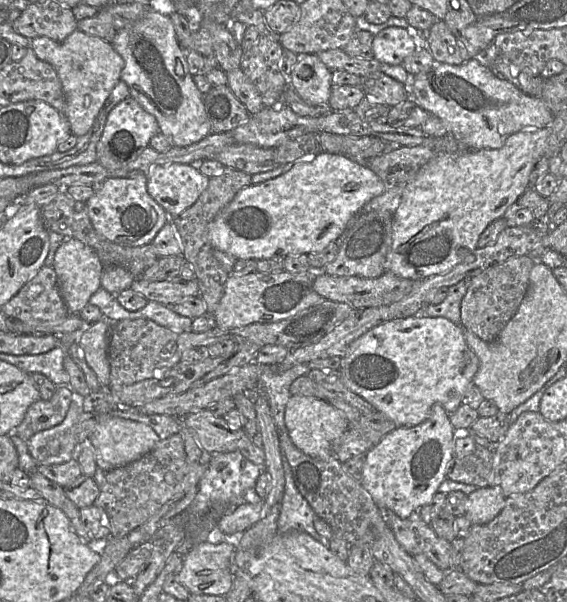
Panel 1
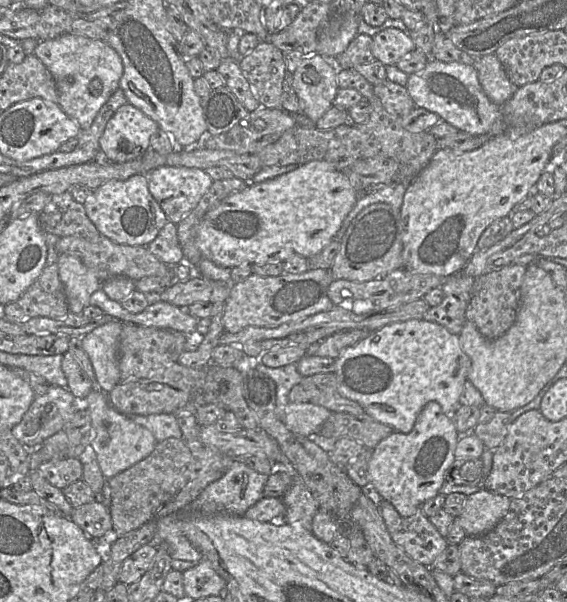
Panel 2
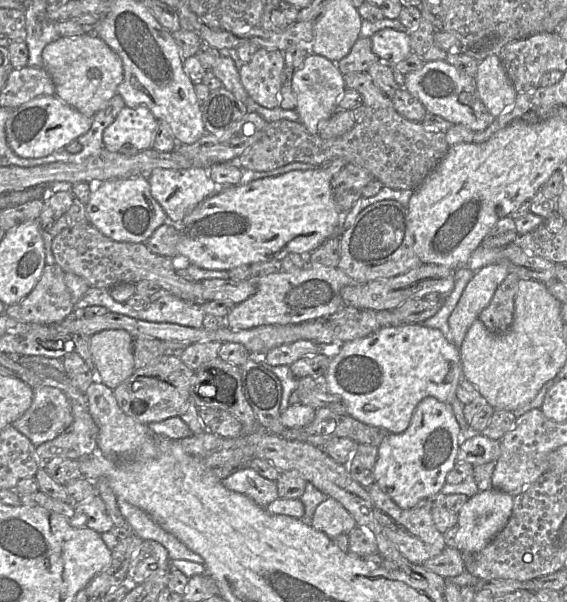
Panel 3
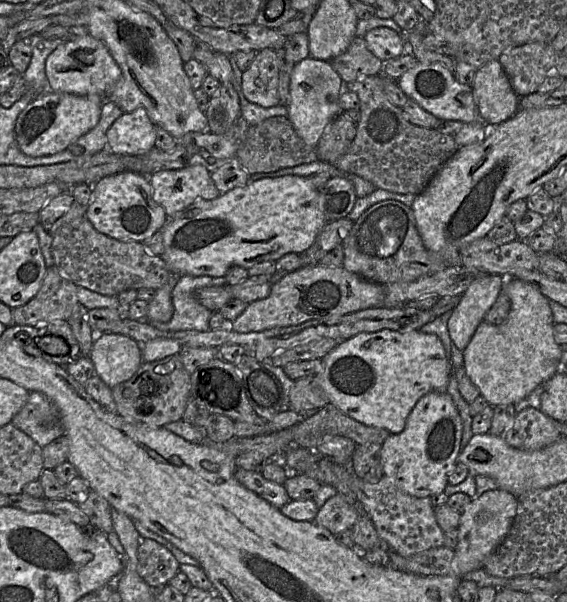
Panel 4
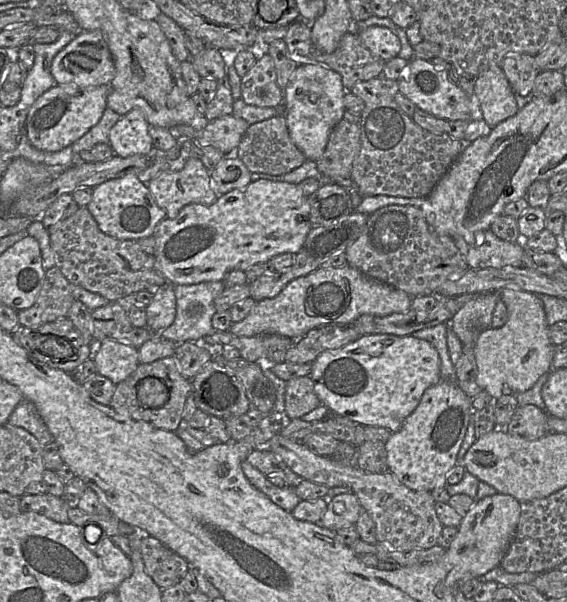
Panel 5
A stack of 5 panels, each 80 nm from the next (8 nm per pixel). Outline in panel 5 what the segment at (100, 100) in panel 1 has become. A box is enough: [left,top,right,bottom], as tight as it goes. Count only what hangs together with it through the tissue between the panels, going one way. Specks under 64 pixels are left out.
[51,30,116,88]

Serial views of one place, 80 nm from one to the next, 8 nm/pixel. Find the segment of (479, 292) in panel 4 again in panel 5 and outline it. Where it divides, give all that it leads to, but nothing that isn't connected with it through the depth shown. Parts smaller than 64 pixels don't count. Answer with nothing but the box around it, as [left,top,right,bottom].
[451,292,500,345]

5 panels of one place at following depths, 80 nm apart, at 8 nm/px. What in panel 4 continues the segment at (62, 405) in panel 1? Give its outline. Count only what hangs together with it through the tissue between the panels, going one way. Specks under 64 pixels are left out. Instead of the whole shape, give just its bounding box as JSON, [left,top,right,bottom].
[11,391,64,448]

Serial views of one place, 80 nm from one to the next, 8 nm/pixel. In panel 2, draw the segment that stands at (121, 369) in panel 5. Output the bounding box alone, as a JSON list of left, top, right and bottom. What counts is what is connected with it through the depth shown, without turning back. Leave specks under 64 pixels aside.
[82,321,122,393]

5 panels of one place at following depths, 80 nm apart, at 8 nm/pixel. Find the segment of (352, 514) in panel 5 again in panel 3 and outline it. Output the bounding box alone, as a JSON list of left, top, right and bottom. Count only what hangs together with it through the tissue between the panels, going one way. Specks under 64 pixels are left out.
[311,497,356,539]

